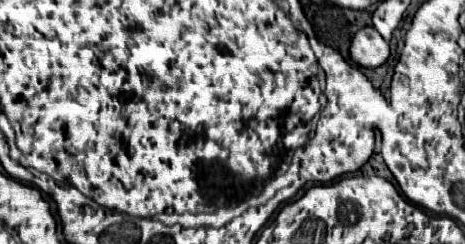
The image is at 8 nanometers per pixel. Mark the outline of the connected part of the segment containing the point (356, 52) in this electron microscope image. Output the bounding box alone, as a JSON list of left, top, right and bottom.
[350,27,390,69]

